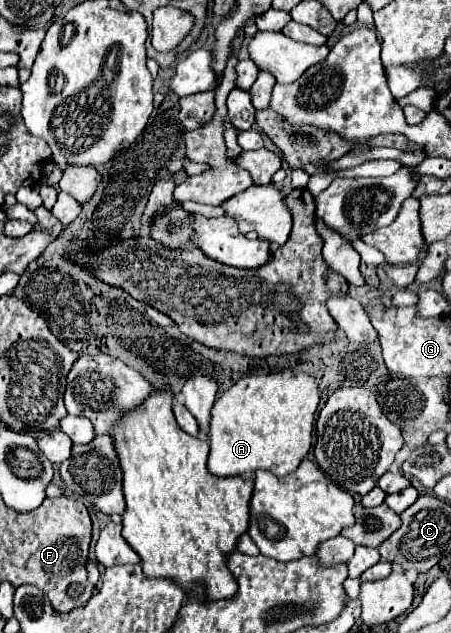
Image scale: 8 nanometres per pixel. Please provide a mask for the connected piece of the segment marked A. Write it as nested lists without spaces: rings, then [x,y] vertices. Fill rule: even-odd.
[[[299,371],[247,375],[229,387],[217,401],[215,393],[217,381],[211,375],[191,375],[181,389],[181,401],[191,415],[197,417],[201,433],[209,427],[211,451],[207,469],[213,475],[253,477],[257,469],[265,469],[277,477],[285,477],[299,467],[311,449],[313,421],[319,405],[319,387],[313,377]]]

